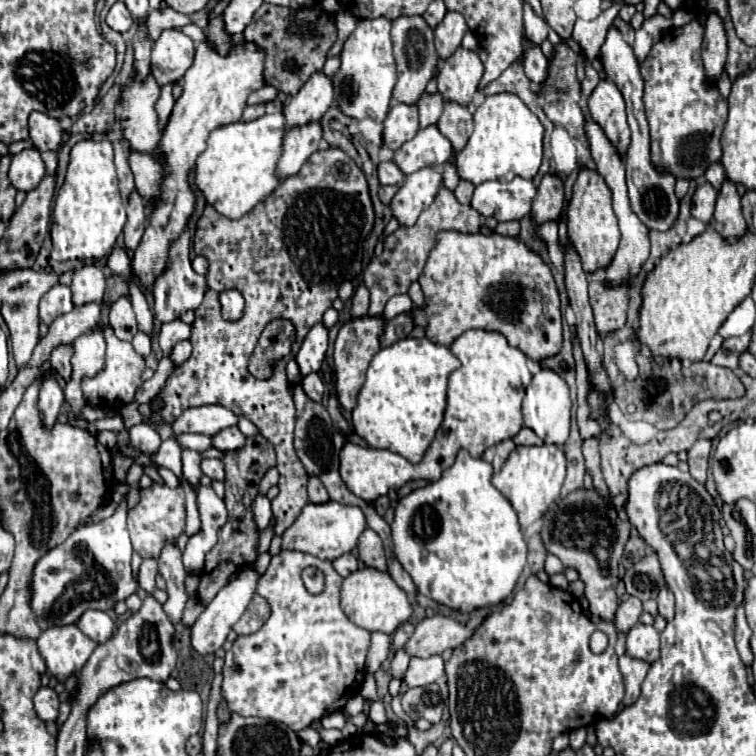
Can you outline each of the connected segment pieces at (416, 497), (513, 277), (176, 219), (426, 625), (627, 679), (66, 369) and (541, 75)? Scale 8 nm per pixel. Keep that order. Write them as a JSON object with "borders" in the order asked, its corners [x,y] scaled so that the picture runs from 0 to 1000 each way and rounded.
{"borders":[[[[611,594],[601,615],[593,618],[579,636],[566,639],[563,644],[545,649],[526,663],[521,689],[516,694],[521,734],[545,763],[550,779],[558,787],[611,811],[622,811],[638,803],[653,803],[669,795],[696,750],[698,721],[685,692],[685,679],[675,668],[675,663],[648,639],[648,631],[651,615],[638,607],[622,604],[622,599]]],[[[582,306],[577,311],[577,327],[571,329],[553,372],[563,393],[563,406],[542,409],[540,414],[550,430],[563,435],[563,446],[579,456],[595,459],[601,448],[619,435],[646,435],[664,440],[677,459],[685,459],[709,478],[735,470],[743,459],[741,396],[728,353],[709,335],[698,332],[683,313],[664,313],[656,308],[614,311],[603,306]]],[[[270,52],[259,62],[257,86],[241,102],[241,128],[233,134],[212,192],[204,202],[220,202],[217,218],[217,239],[214,239],[214,261],[212,271],[201,276],[196,284],[193,308],[177,332],[175,353],[177,361],[193,380],[201,380],[206,366],[220,356],[220,332],[228,319],[241,308],[249,295],[249,287],[257,279],[257,255],[246,242],[246,231],[257,224],[259,208],[272,197],[272,184],[280,171],[296,163],[315,160],[325,142],[325,131],[333,120],[347,118],[352,112],[349,104],[349,75],[352,70],[328,52],[307,52],[304,65],[299,73],[283,65],[278,52]]],[[[574,813],[550,827],[550,835],[537,848],[534,861],[542,869],[571,869],[585,864],[587,858],[611,853],[622,840],[624,832],[619,832],[616,827],[585,813]]],[[[831,866],[820,869],[820,890],[825,896],[825,909],[828,909],[823,933],[836,933],[847,922],[847,906],[852,901],[857,885],[860,885],[860,880],[854,874],[836,872]]],[[[82,456],[82,459],[71,462],[66,470],[66,483],[71,491],[79,493],[79,499],[85,504],[93,504],[93,459]]],[[[693,49],[693,94],[701,107],[717,110],[722,104],[722,86],[725,78],[720,75],[714,60],[704,57],[698,49]]]]}

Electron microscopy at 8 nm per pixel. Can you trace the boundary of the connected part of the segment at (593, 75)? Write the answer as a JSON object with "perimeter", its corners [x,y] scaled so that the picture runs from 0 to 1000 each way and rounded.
{"perimeter":[[[776,77],[774,79],[774,86],[774,103],[769,108],[769,118],[771,130],[778,131],[788,112],[794,108],[794,102]]]}

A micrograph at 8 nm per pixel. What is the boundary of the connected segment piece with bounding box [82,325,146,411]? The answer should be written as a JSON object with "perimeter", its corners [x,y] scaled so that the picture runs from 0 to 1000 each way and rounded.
{"perimeter":[[[140,430],[140,488],[135,488],[135,493],[127,493],[124,499],[111,499],[108,501],[108,520],[116,536],[138,541],[138,544],[156,544],[161,541],[167,533],[172,533],[177,528],[180,515],[188,509],[188,491],[193,485],[193,478],[185,467],[177,464],[175,454],[159,451],[148,433]]]}

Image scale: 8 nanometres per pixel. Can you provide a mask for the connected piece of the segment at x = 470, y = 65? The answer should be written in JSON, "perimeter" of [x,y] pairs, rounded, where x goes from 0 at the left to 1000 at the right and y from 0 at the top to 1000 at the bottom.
{"perimeter":[[[606,62],[603,70],[587,81],[579,97],[579,123],[585,123],[587,134],[622,139],[624,126],[632,120],[638,97],[640,89],[632,70]]]}

